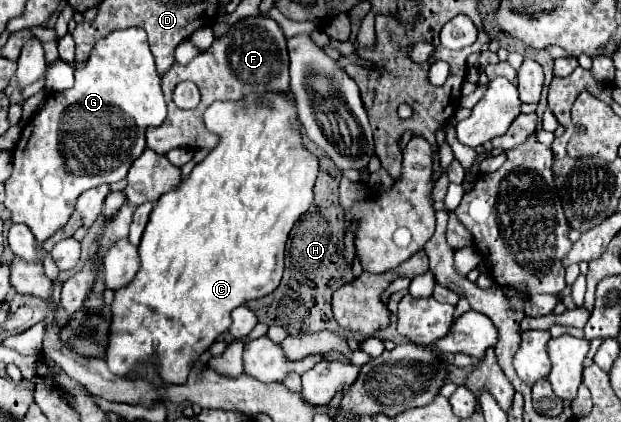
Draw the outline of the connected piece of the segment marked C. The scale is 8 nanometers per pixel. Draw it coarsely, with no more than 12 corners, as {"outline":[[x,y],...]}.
{"outline":[[294,99],[210,105],[104,359],[184,383],[272,293],[318,161]]}

